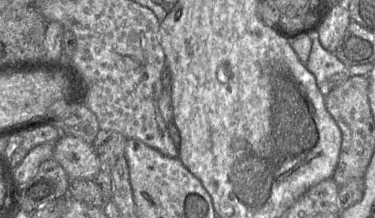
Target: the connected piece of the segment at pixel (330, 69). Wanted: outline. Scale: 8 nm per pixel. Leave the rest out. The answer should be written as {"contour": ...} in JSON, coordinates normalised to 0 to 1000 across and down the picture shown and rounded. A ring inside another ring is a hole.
{"contour":[[[829,179],[832,211],[816,312],[837,344],[859,431],[869,440],[883,413],[877,362],[917,321],[920,298],[891,243],[875,239],[848,179]]]}

